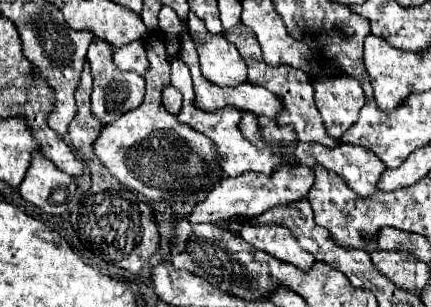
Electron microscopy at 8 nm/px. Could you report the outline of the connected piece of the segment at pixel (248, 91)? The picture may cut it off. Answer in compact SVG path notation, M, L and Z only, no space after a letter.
M183 35L183 43L181 43L181 57L183 61L187 63L187 67L191 69L191 77L193 77L193 87L195 87L195 103L205 109L205 111L215 111L215 109L223 109L223 107L235 107L235 109L249 109L253 113L257 113L259 117L269 117L269 119L275 119L279 117L279 113L283 111L283 99L279 99L275 93L263 89L263 87L257 87L257 85L251 85L251 83L243 83L239 87L217 87L213 85L211 81L203 79L203 73L201 73L201 65L197 61L197 51L195 51L195 45L191 43L191 37L189 35Z

